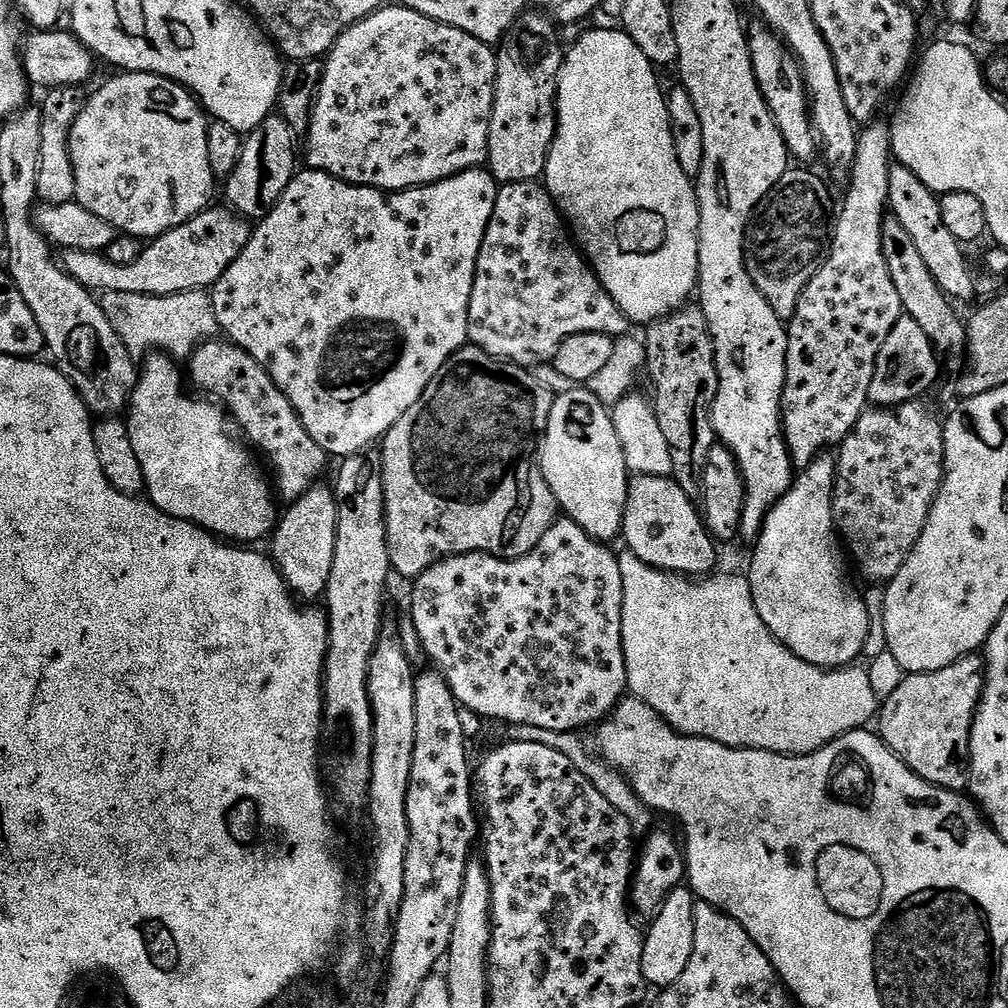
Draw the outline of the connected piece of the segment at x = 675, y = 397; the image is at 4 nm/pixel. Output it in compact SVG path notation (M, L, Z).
M689 302L677 312L654 320L647 325L648 337L644 340L644 356L648 359L648 380L652 383L650 403L658 418L658 430L670 446L673 480L682 486L682 490L695 493L702 486L702 474L706 474L706 462L713 444L717 443L716 432L712 428L712 398L718 382L716 373L716 351L712 345L712 335L706 322L706 314L699 303Z

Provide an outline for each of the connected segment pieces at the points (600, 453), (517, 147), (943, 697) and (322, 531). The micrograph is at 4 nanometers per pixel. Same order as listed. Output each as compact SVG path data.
M573 386L553 399L548 425L540 437L539 460L540 472L548 483L547 491L567 519L578 522L586 534L601 542L612 542L615 536L617 539L621 535L630 473L622 454L622 442L618 442L618 434L614 430L611 411L587 387Z
M529 10L508 31L496 52L496 89L494 110L490 118L488 135L487 171L496 179L497 185L539 181L556 137L556 85L560 83L560 67L564 64L565 49L560 49L556 37L557 25L547 15Z
M983 655L963 656L950 666L942 666L942 670L913 672L905 675L903 677L905 680L888 697L883 697L878 711L878 723L880 722L878 735L885 746L907 768L914 770L918 778L951 792L963 793L969 787L968 755L970 754L972 718L976 714L976 708L980 705L980 696L984 692L985 667Z
M324 482L317 483L302 498L287 505L288 513L279 517L270 537L272 543L271 559L280 570L284 581L297 597L305 596L308 602L316 602L328 591L330 569L334 567L334 542L336 541L336 494Z

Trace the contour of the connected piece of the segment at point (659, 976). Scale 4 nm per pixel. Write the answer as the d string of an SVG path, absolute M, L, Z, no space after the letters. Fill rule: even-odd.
M681 886L673 888L659 908L651 917L652 925L647 925L642 950L642 974L645 985L663 990L678 982L682 970L690 962L690 954L694 954L694 910L698 900L691 888Z

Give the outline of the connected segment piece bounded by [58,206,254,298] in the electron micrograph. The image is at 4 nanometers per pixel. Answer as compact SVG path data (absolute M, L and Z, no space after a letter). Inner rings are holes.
M209 206L194 218L190 218L182 226L172 228L155 237L151 242L145 243L142 254L130 262L130 266L114 266L104 257L103 252L79 252L78 250L63 250L59 253L60 267L67 270L70 278L74 278L93 294L104 292L117 292L120 296L169 296L175 292L198 292L211 289L226 274L226 270L246 250L248 239L252 237L254 228L243 216L232 211L227 206Z

